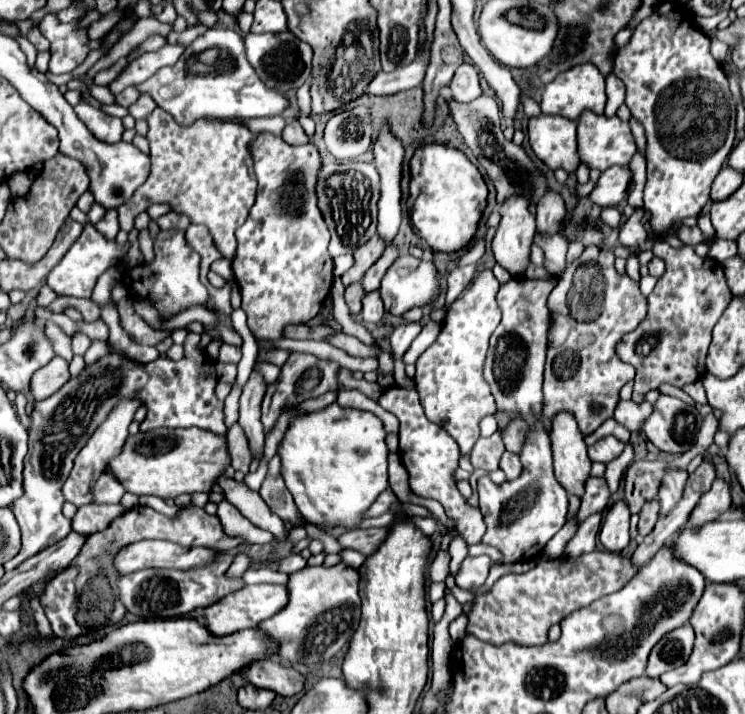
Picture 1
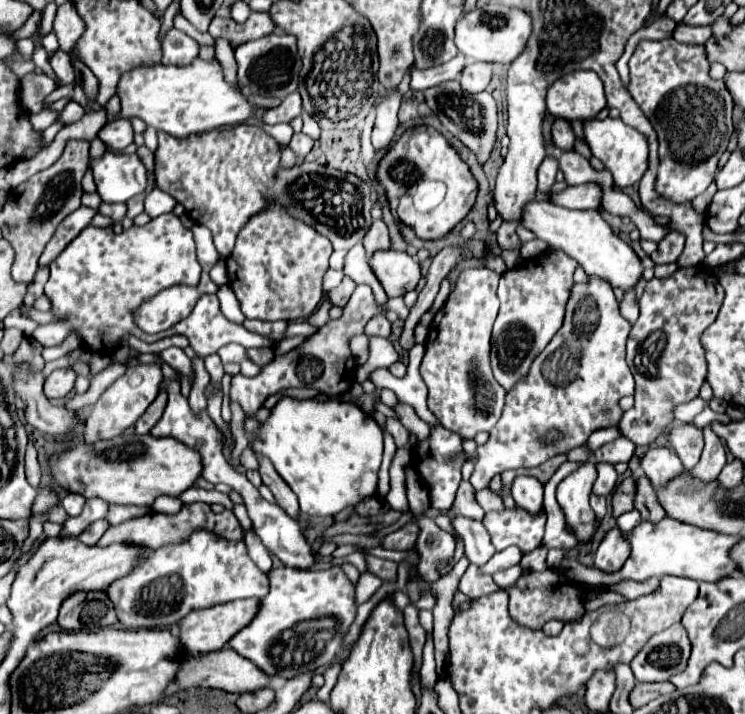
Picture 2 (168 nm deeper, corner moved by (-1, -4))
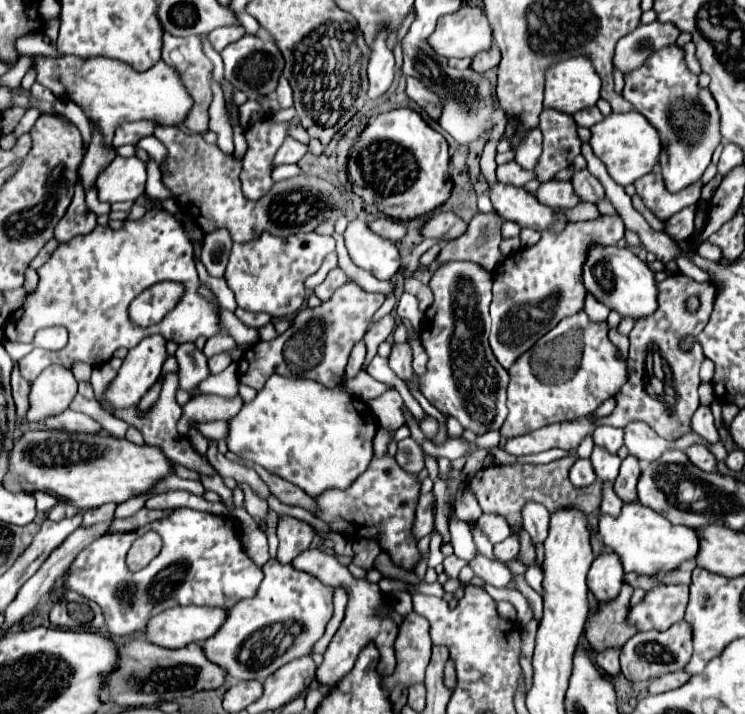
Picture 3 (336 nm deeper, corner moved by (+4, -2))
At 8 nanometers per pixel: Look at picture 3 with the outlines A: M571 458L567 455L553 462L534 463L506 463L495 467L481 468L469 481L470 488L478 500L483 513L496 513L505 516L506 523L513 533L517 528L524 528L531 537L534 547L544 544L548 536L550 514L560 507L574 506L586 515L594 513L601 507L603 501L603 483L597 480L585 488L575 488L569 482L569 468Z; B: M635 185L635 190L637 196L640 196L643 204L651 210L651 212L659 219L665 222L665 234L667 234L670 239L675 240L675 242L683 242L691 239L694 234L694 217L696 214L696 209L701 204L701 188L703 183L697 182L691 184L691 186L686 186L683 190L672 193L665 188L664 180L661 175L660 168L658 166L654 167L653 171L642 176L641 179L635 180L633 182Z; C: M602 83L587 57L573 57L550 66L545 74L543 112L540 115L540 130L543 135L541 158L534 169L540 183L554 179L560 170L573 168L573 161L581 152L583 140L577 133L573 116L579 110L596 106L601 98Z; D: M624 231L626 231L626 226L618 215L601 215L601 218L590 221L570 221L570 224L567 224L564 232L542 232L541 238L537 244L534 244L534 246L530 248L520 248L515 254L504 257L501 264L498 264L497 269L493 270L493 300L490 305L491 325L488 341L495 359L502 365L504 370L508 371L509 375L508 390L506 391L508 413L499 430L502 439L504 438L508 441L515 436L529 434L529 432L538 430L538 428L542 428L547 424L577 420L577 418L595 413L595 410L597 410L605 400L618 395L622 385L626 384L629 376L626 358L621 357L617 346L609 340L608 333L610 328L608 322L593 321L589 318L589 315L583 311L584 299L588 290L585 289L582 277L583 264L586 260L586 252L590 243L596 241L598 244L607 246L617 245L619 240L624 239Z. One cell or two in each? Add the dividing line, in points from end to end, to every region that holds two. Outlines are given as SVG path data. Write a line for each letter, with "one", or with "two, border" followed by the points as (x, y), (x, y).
A: two, border (550, 513), (539, 502), (529, 499), (520, 509), (522, 526)
B: two, border (697, 206), (695, 204), (686, 205), (664, 221)
C: two, border (543, 109), (557, 109), (571, 115)
D: two, border (582, 310), (565, 316), (549, 331), (544, 333), (512, 364), (508, 371)

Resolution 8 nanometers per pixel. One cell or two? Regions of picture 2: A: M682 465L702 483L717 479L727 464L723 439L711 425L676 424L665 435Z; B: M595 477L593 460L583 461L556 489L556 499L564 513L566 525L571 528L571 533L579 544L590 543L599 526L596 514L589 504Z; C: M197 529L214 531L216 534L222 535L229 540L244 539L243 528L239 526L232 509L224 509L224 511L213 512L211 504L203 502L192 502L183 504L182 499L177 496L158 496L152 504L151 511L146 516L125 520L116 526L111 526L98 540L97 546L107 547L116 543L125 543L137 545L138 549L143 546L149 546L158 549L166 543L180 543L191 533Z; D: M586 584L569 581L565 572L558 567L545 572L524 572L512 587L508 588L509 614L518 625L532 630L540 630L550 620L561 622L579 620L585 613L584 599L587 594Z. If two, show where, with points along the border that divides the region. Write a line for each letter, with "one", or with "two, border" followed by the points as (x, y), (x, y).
A: two, border (701, 427), (704, 445), (699, 460), (691, 470)
B: one
C: two, border (183, 504), (177, 512), (170, 514), (151, 511)
D: one

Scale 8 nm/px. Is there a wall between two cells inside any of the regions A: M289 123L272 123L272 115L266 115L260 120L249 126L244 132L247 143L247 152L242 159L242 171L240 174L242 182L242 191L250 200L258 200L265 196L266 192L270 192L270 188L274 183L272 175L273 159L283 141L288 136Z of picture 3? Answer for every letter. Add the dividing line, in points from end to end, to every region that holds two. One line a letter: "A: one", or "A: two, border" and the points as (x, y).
A: one

